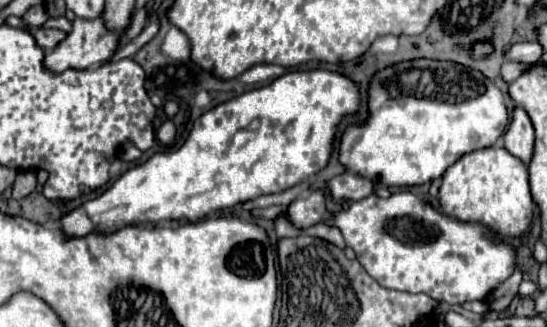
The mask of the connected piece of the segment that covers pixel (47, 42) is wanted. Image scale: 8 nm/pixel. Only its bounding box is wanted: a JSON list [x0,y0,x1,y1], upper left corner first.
[34,28,68,52]

